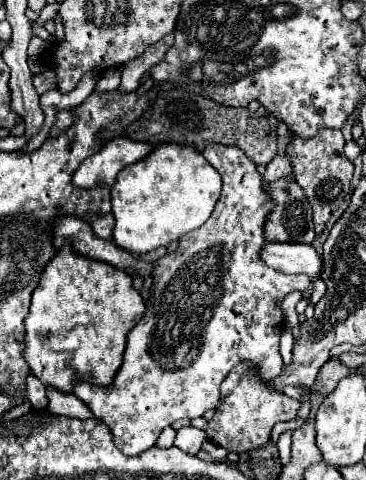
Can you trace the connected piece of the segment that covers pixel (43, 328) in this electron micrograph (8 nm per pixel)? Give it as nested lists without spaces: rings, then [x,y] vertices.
[[[64,246],[52,262],[44,268],[40,286],[32,294],[32,306],[26,316],[26,350],[24,360],[32,374],[48,388],[60,392],[72,392],[76,382],[88,382],[94,386],[108,386],[118,368],[122,366],[122,352],[126,348],[126,336],[134,324],[142,318],[146,306],[142,296],[134,290],[132,278],[122,270],[98,260],[88,260],[80,254],[72,254]]]

